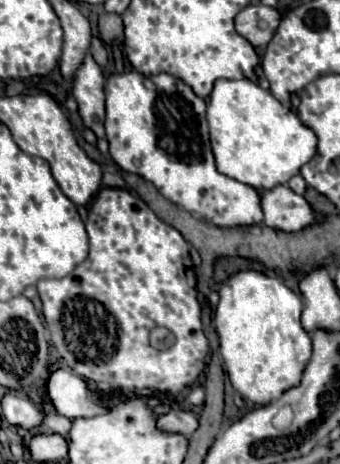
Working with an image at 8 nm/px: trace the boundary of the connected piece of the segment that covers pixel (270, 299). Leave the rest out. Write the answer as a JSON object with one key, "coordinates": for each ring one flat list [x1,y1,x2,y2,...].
{"coordinates":[[239,271,229,277,219,289,219,305,215,311,215,329,219,333,219,353,231,385,241,397,253,401,255,405,267,405,271,399,279,399,289,387,301,381,301,373,311,357,311,337,301,325,301,297,291,291,283,281,267,277,259,271]]}

